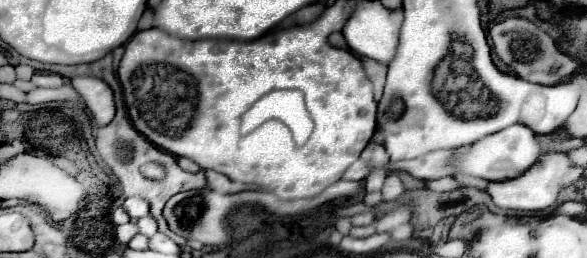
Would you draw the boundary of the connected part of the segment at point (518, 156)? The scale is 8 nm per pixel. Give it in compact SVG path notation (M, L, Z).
M513 124L501 132L495 132L493 136L485 136L475 144L471 144L465 150L465 154L455 162L453 176L469 174L483 180L509 180L509 176L517 176L517 172L525 172L525 168L529 168L529 164L533 164L533 160L537 160L541 152L543 150L539 148L535 134L523 124Z

